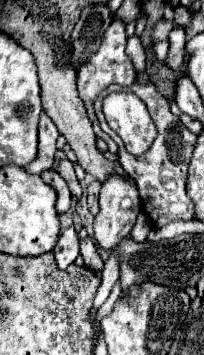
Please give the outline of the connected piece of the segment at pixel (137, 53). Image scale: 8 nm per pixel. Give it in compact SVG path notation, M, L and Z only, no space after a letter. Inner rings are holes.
M130 36L130 38L128 38L126 52L128 52L128 56L132 58L136 72L144 72L144 60L146 60L146 52L144 52L144 46L142 46L142 42L140 42L140 38L138 38L138 36Z

